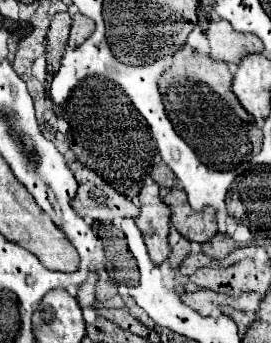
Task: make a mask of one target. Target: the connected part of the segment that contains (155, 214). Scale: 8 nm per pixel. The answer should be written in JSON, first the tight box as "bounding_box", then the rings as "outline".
{"bounding_box":[135,178,171,264],"outline":[[[147,178],[141,192],[139,192],[139,202],[141,202],[141,214],[135,220],[137,228],[143,232],[145,244],[149,248],[149,256],[155,264],[161,264],[167,260],[171,248],[167,244],[167,234],[169,234],[169,208],[163,204],[159,196],[159,186]]]}

